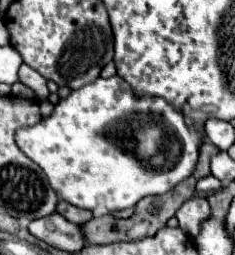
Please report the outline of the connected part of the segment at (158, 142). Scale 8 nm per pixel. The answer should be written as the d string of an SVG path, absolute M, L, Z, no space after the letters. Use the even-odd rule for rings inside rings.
M114 75L110 79L98 77L94 83L88 83L72 91L66 99L60 99L50 117L32 127L18 129L16 143L32 161L40 165L40 169L44 169L50 185L56 189L60 199L90 211L94 211L96 207L116 211L134 207L146 195L162 195L182 179L190 177L198 165L204 133L196 125L190 125L184 113L164 103L164 99L134 97L130 85L122 77ZM146 131L152 133L148 135L148 139L154 145L142 145Z

